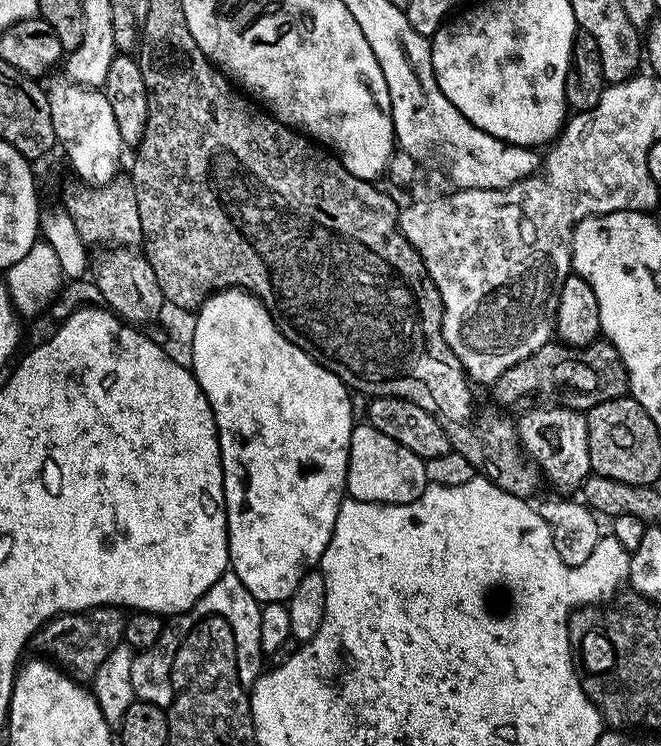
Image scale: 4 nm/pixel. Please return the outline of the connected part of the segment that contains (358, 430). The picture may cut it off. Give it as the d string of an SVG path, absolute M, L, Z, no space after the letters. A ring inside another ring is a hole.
M367 422L357 423L352 430L348 447L347 495L354 500L365 500L375 504L409 504L419 498L429 486L426 466L414 450L406 450L394 438L386 438Z

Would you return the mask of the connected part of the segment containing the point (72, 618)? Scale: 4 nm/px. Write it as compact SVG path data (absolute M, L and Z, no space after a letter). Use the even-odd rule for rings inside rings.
M91 608L88 612L66 612L62 616L49 620L43 629L44 648L61 672L77 682L91 682L94 674L98 674L98 666L102 666L102 662L106 662L106 658L110 658L117 644L121 643L124 618L125 613L119 608Z

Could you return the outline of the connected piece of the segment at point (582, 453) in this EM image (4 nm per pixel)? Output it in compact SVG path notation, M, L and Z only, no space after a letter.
M541 406L523 413L515 421L516 435L520 438L520 447L523 448L525 457L535 467L539 468L543 479L548 480L557 488L557 493L572 494L575 490L583 489L584 481L592 472L590 466L590 446L588 445L588 417L585 413L577 412L574 408L562 408L559 406Z

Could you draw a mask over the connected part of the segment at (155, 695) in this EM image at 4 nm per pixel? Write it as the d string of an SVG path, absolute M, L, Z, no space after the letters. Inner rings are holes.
M229 570L220 575L218 582L214 582L214 586L206 590L206 594L202 594L199 602L165 623L158 642L154 642L150 650L142 650L133 655L130 662L130 686L134 686L137 700L150 702L165 710L172 705L174 654L185 634L205 616L220 616L228 623L236 643L238 678L245 686L256 683L256 679L266 668L266 653L262 650L262 605L254 598L254 594L250 594L250 590L246 590L246 586L242 586L242 578L238 578L238 574Z

